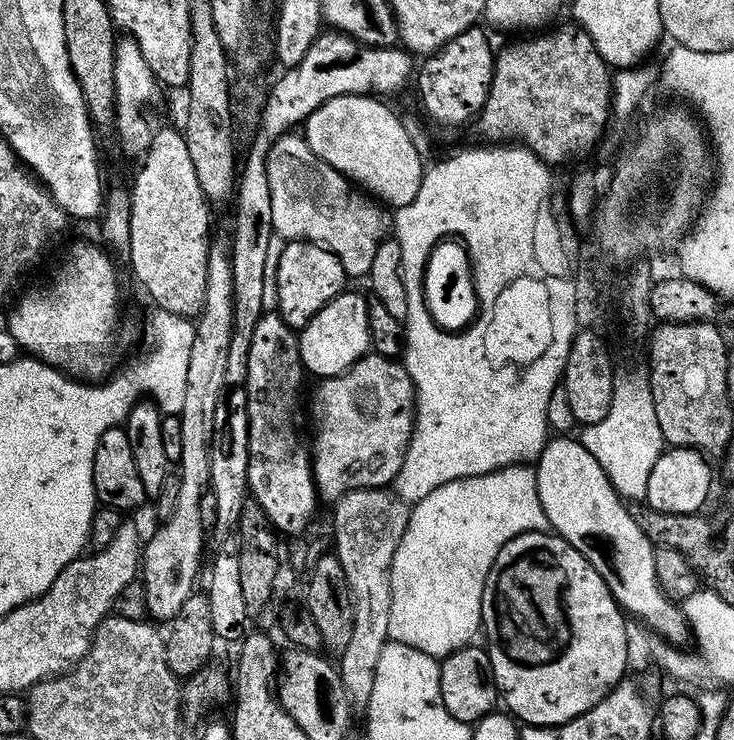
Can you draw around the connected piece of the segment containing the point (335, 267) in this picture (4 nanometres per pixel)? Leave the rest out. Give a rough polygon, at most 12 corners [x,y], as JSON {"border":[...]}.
{"border":[[309,240],[285,243],[275,311],[304,328],[346,288],[342,262]]}

